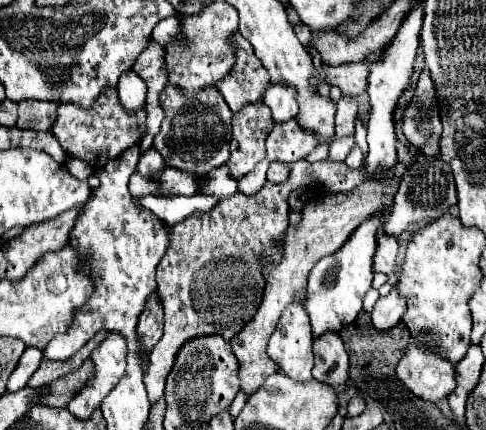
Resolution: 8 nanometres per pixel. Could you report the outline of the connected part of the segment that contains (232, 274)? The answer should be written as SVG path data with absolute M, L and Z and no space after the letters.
M297 160L295 162L295 174L291 174L285 182L281 184L271 184L267 182L255 196L243 196L235 194L227 200L221 200L211 212L201 214L195 212L183 222L175 224L171 228L171 248L163 256L161 264L157 266L157 294L165 310L165 334L163 338L153 346L149 354L149 366L145 374L145 386L149 394L149 402L155 402L163 396L165 390L165 378L169 376L169 370L173 368L173 358L177 358L177 350L181 346L197 336L205 334L221 334L225 340L231 340L239 330L243 330L245 322L253 318L257 312L257 306L261 304L261 294L265 288L265 276L261 274L261 262L269 258L271 262L277 262L281 258L281 248L279 240L283 240L287 222L289 222L289 194L301 186L309 184L319 184L319 192L347 192L359 186L365 180L365 176L359 170L351 170L343 162L305 162Z

